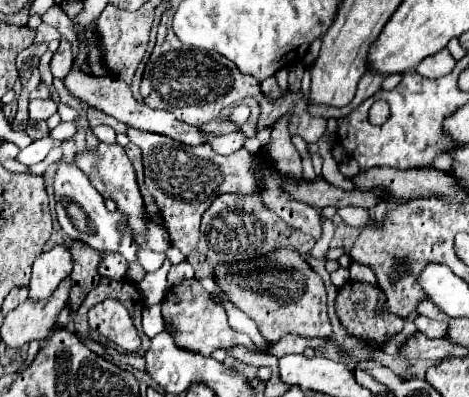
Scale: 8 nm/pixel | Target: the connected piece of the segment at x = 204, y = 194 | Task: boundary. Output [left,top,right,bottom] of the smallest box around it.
[127,127,271,257]

